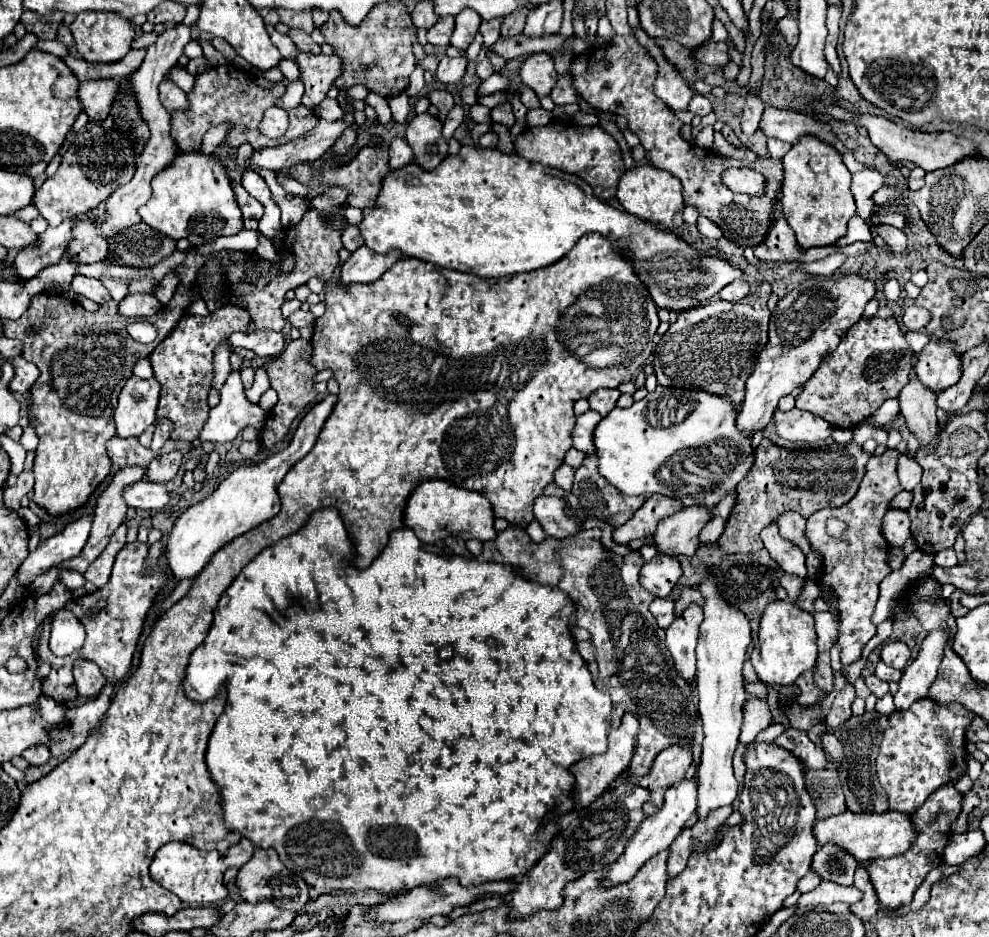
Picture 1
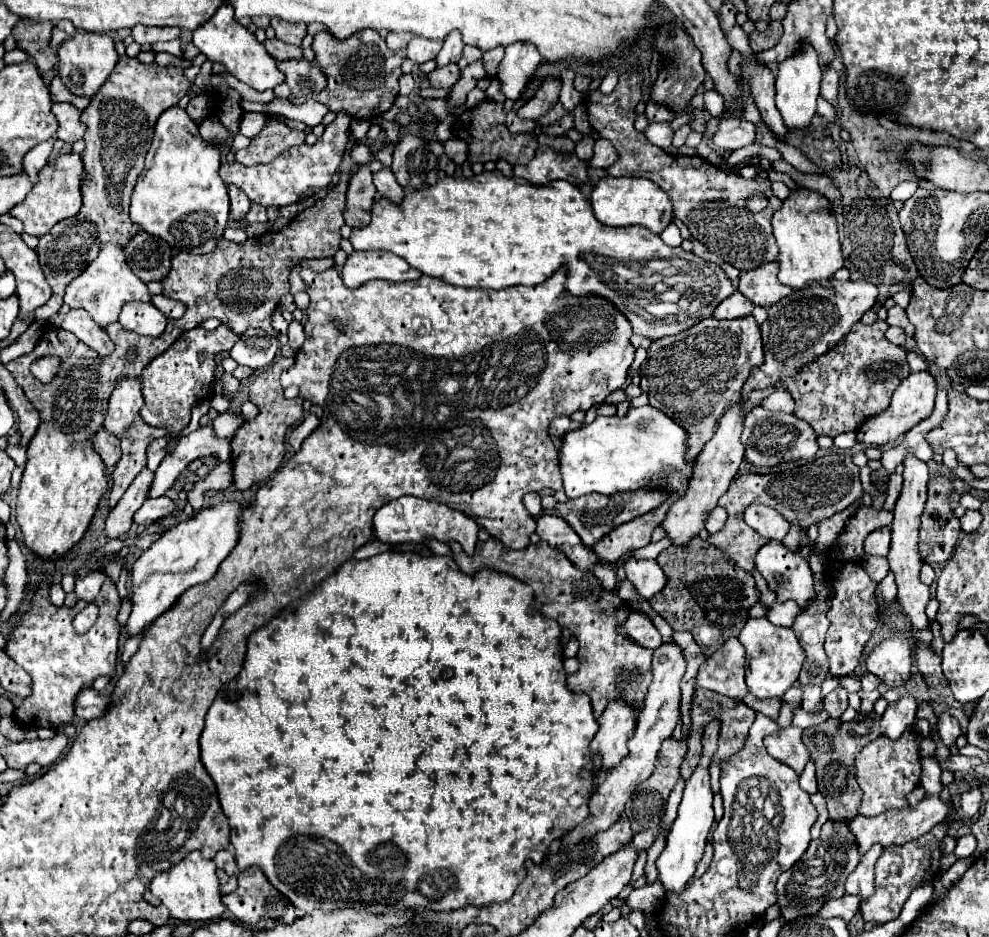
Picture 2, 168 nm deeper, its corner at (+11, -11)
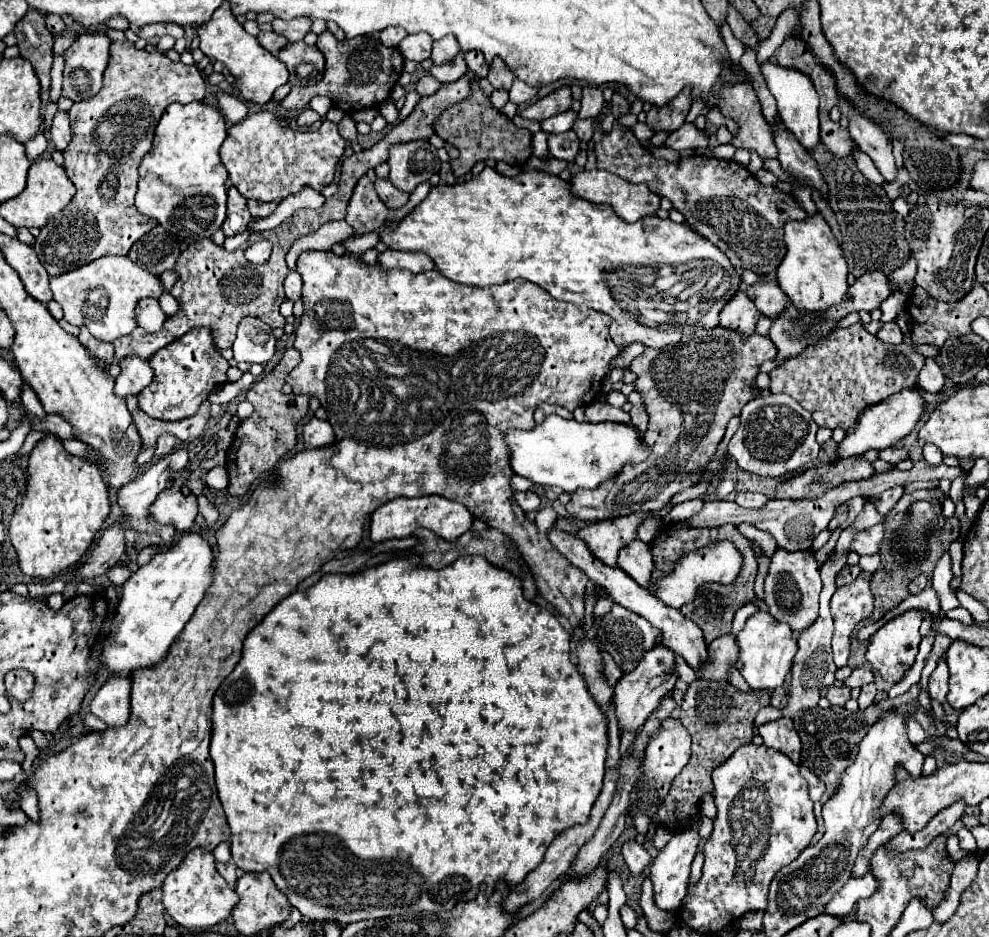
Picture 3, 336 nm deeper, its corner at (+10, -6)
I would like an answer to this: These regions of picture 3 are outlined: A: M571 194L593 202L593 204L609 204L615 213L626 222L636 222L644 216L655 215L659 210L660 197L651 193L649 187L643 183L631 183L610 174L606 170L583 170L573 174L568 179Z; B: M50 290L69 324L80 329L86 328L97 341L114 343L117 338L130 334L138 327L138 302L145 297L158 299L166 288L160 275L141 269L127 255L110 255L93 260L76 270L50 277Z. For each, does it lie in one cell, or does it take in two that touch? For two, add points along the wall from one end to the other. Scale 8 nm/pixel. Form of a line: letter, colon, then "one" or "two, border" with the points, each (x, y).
A: one
B: one

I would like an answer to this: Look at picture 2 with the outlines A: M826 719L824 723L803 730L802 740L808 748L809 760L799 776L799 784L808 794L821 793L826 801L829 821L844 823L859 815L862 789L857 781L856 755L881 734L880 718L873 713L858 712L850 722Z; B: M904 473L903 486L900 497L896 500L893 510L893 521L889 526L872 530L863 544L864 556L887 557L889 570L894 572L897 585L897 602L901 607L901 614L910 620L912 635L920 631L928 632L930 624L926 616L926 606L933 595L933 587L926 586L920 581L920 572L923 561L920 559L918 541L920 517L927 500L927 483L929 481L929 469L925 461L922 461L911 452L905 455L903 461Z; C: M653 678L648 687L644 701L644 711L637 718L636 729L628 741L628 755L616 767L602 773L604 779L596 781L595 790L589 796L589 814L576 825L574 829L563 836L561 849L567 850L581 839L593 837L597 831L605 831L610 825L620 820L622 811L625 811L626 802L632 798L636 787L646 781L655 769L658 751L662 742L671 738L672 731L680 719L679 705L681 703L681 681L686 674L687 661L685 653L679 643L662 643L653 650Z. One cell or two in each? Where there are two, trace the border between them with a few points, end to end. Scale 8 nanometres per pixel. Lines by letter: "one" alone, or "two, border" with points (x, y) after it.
A: two, border (809, 756), (815, 763), (818, 791)
B: two, border (889, 525), (890, 543), (887, 556)
C: one

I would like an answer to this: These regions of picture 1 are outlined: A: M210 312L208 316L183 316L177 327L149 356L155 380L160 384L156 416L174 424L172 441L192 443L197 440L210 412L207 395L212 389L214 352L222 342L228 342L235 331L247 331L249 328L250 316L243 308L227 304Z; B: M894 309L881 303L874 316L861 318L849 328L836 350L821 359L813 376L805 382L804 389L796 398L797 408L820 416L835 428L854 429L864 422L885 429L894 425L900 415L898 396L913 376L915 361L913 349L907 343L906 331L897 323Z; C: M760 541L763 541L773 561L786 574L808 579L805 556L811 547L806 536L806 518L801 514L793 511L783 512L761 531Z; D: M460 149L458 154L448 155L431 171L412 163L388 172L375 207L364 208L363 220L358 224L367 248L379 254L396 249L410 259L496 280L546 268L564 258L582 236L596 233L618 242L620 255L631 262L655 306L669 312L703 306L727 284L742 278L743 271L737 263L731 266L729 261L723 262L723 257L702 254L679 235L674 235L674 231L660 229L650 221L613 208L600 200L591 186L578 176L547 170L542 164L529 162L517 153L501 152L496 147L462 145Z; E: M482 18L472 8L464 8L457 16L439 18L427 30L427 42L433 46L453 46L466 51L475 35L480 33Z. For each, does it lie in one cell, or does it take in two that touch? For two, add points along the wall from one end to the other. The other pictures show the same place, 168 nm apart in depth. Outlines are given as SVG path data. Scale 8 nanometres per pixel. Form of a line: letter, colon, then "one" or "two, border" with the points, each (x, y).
A: one
B: two, border (897, 399), (888, 398), (866, 421)
C: two, border (772, 523), (781, 536), (792, 541), (806, 554)
D: one
E: two, border (454, 17), (453, 30), (449, 38), (450, 44)

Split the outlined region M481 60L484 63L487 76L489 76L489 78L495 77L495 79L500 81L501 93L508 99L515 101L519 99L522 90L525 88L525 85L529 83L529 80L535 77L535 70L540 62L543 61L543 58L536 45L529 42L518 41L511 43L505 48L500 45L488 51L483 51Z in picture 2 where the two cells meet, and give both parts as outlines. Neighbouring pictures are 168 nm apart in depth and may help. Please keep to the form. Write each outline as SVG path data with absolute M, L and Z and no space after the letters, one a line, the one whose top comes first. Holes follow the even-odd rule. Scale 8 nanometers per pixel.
M518 41L505 47L505 54L500 61L495 79L500 81L500 91L508 99L519 99L525 85L535 77L535 70L543 61L536 45Z
M502 45L493 47L493 49L489 49L488 51L483 51L481 60L484 63L484 68L489 78L496 76L499 63L504 58L504 54L505 48Z

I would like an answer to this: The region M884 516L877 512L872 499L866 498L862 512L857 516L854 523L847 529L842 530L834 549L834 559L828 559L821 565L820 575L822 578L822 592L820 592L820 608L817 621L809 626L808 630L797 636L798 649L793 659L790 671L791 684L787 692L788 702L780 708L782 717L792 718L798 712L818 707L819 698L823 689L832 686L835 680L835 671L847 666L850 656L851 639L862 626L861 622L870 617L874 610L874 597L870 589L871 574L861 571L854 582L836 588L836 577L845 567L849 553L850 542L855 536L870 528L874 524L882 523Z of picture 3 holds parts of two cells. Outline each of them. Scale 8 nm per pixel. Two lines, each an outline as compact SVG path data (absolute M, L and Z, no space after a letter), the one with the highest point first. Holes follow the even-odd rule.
M866 498L863 510L859 516L857 516L854 523L847 529L842 530L841 535L839 535L834 549L834 559L828 559L828 561L825 561L825 564L821 565L822 592L820 592L820 608L817 621L813 622L808 630L804 630L804 633L797 636L798 649L793 659L790 671L791 684L787 692L789 699L787 704L785 704L783 708L780 708L782 717L792 718L800 711L818 707L817 703L819 703L819 698L822 696L821 691L833 685L835 671L838 668L832 657L831 639L834 630L834 621L831 616L830 601L833 593L836 592L836 577L837 574L841 572L841 569L845 567L850 542L853 542L855 536L861 532L861 530L870 528L874 524L882 523L883 518L884 516L879 514L877 508L874 507L872 499Z
M861 571L854 582L836 588L830 601L834 630L831 639L832 657L837 668L847 666L851 639L874 610L870 589L871 574Z

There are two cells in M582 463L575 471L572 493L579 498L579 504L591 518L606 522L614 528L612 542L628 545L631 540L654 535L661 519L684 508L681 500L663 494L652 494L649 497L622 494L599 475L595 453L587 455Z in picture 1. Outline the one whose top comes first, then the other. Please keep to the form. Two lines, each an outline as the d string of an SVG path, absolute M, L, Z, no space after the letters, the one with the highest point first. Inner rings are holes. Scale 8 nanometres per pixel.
M595 453L587 455L582 463L575 471L572 493L579 498L579 504L591 518L606 522L613 528L619 528L624 522L631 519L639 507L645 504L645 496L624 495L615 486L608 484L603 476L599 475L598 458Z
M652 494L646 497L645 504L638 508L631 519L624 522L619 528L613 529L612 542L628 545L631 540L654 535L659 521L671 516L681 508L684 506L679 499L663 494Z

